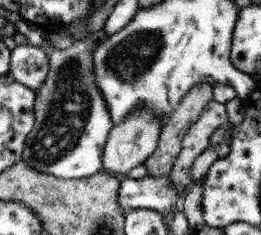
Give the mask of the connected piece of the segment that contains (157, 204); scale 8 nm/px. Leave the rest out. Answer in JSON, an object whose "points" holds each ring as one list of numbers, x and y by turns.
{"points":[[169,174,162,176,146,175,140,179,121,178,119,200,121,210,149,209,162,215,175,216,180,200,185,202,189,186,185,190,177,188]]}

